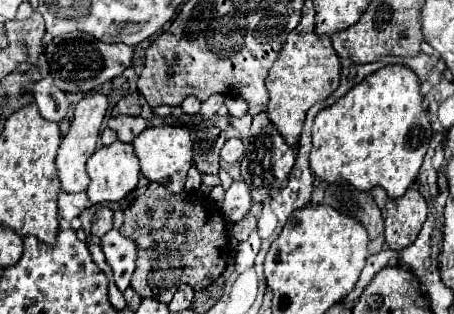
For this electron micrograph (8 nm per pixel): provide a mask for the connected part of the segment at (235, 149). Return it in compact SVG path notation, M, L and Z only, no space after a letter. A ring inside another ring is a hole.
M229 139L223 149L221 149L221 157L227 161L227 163L235 163L239 161L239 157L243 155L243 143L241 139Z

